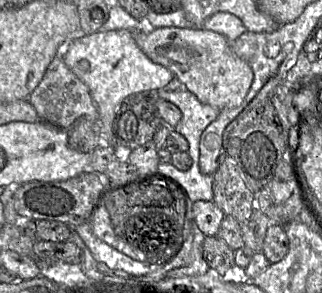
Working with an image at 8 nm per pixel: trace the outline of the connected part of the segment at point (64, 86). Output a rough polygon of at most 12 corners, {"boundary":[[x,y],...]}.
{"boundary":[[51,61],[28,100],[40,120],[68,130],[98,120],[88,87]]}

